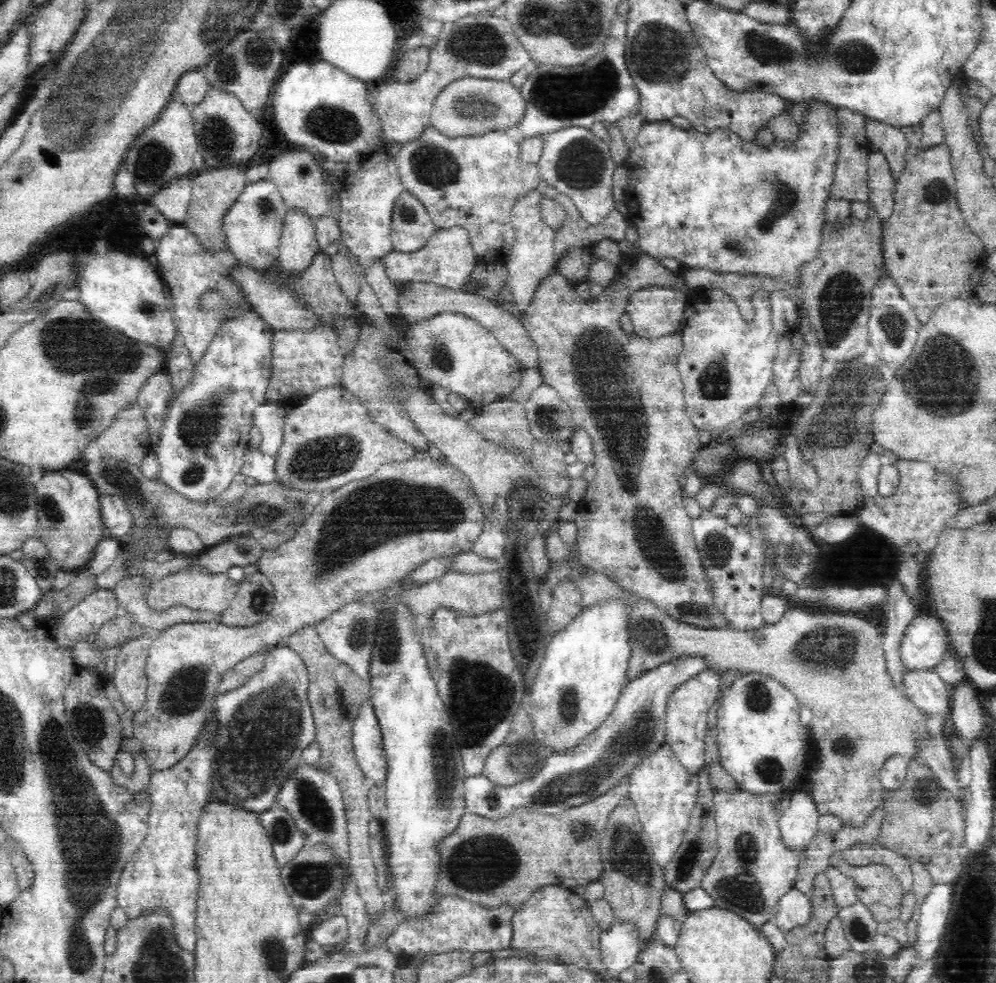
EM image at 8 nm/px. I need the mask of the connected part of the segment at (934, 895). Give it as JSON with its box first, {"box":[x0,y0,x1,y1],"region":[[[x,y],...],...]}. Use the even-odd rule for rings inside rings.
{"box":[912,884,951,966],"region":[[[951,884],[934,886],[919,909],[919,919],[912,945],[912,962],[916,966],[937,954],[941,946],[951,906]]]}

